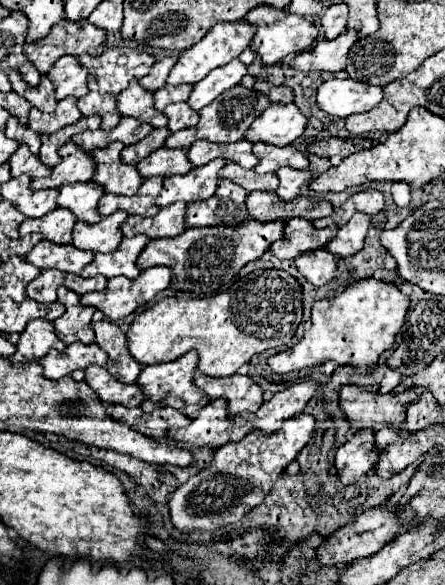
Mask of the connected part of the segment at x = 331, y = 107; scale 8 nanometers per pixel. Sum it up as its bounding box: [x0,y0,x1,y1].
[317,78,383,118]

